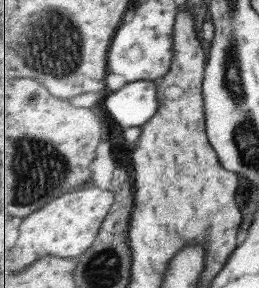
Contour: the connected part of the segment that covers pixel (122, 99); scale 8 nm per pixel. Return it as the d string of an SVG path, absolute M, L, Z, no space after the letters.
M154 80L128 82L119 91L110 93L104 103L108 115L122 128L142 129L158 113L157 85Z

